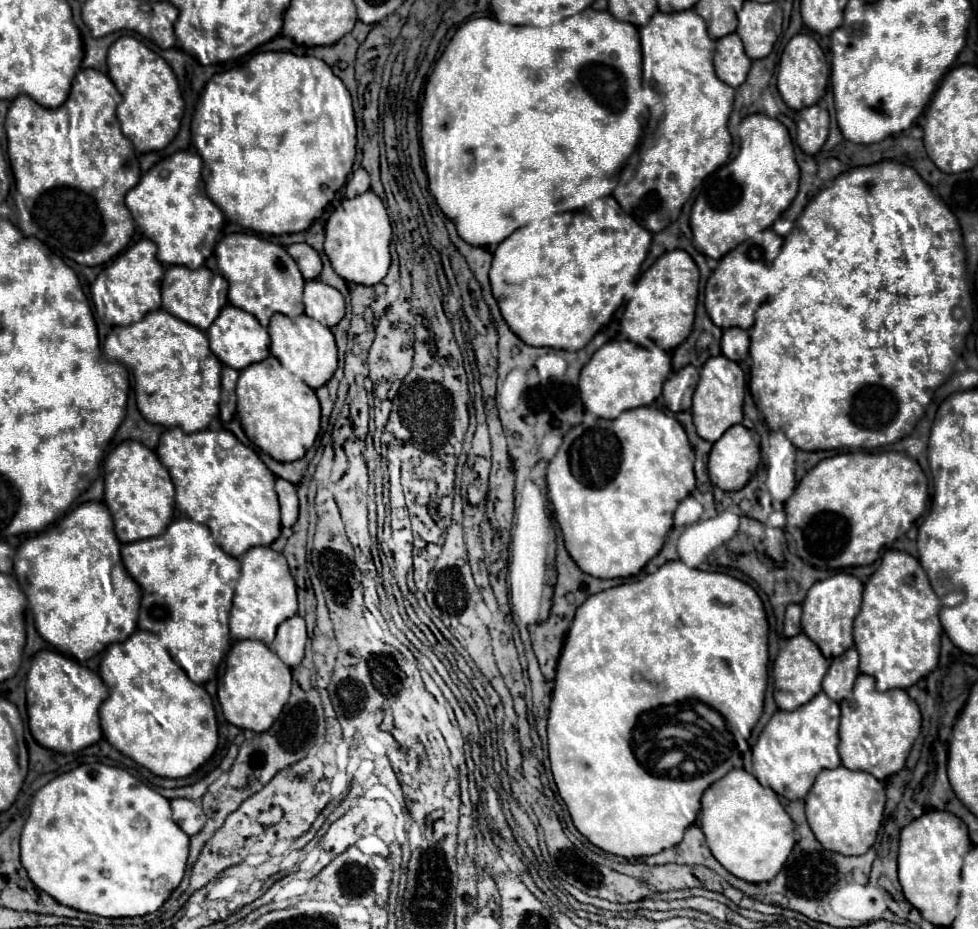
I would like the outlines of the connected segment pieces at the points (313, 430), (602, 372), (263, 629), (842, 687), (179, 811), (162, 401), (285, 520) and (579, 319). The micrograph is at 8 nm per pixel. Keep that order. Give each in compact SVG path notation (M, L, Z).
M275 357L263 363L253 363L239 373L237 381L236 417L239 417L245 435L263 453L277 461L297 461L315 443L319 433L321 407L315 391L299 377L291 375Z
M609 341L599 347L581 369L579 391L589 413L601 419L617 419L623 411L651 405L671 373L671 355L661 347L643 347L633 341Z
M251 547L251 551L241 557L241 577L235 581L235 597L229 615L231 637L257 639L271 645L277 627L295 613L297 589L283 553L277 553L271 547Z
M851 647L831 661L831 667L823 679L823 691L839 703L851 695L857 675L859 675L859 653L857 649Z
M173 799L171 809L173 809L175 823L187 835L195 835L195 833L199 833L203 829L205 813L203 813L201 805L197 805L195 801L191 801L191 799Z
M159 309L151 311L139 323L113 327L103 345L103 357L133 367L137 409L149 423L179 427L185 433L207 429L219 413L221 363L209 349L207 335Z
M277 479L275 481L275 491L277 491L279 503L281 503L281 525L291 527L297 521L297 511L299 511L295 485L285 481L285 479Z
M613 193L599 197L580 211L565 211L565 215L529 221L499 243L493 253L489 273L493 297L497 299L501 315L511 331L515 331L515 335L519 335L519 339L523 339L527 345L579 351L611 321L623 303L625 291L621 287L635 283L649 245L651 233L637 225L637 221L619 207Z

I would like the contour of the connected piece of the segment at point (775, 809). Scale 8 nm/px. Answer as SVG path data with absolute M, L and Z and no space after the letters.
M733 769L715 781L701 799L701 829L713 857L735 877L749 883L771 881L795 845L795 827L779 797L747 773Z

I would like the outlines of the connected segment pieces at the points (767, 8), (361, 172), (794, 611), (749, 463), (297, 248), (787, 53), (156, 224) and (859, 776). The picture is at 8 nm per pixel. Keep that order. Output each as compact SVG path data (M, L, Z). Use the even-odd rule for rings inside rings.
M745 1L737 19L737 35L743 39L749 59L767 57L781 33L783 11L779 3Z
M361 167L361 169L357 169L357 171L351 175L351 179L347 181L347 191L345 191L345 195L347 195L349 199L353 199L355 195L361 195L361 193L369 191L369 185L371 185L369 173Z
M793 603L793 605L787 607L787 611L785 611L785 629L783 629L783 633L785 633L787 637L795 637L795 635L801 633L801 605Z
M743 425L729 427L709 453L709 479L721 491L739 491L755 475L759 443Z
M295 243L295 245L289 245L287 251L297 261L299 269L301 269L301 275L307 281L319 277L319 273L321 273L321 257L319 257L319 253L311 245Z
M803 33L791 37L791 41L781 53L779 73L777 73L777 89L783 101L791 109L797 109L797 111L803 107L815 105L825 95L827 81L829 81L829 67L827 67L827 61L825 61L825 55L819 43L811 35L803 35ZM817 73L819 73L819 91L817 91Z
M177 151L153 165L141 181L127 193L125 203L147 239L157 245L157 259L163 265L185 265L197 269L211 257L221 237L223 213L207 197L201 179L203 161L193 151Z
M843 765L825 769L817 775L807 799L807 821L823 847L841 855L863 855L877 839L877 831L885 809L885 787L873 775L851 771Z

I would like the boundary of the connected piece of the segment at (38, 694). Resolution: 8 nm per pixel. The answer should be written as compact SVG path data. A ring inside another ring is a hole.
M39 651L33 657L26 680L29 729L35 741L57 753L75 753L97 743L103 733L99 725L99 707L107 699L107 687L87 667L67 659L57 651Z

